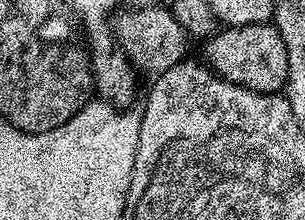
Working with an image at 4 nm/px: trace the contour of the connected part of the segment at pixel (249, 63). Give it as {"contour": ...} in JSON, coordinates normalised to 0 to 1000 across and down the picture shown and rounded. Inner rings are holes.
{"contour":[[[889,105],[761,114],[675,173],[666,241],[692,327],[734,368],[823,405],[833,423],[915,423],[941,377],[944,268],[915,136]]]}

